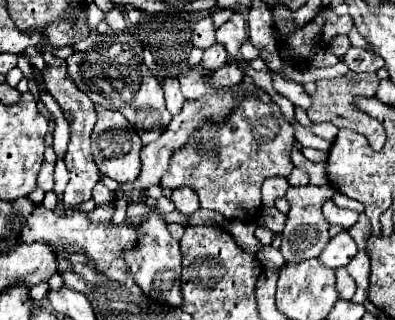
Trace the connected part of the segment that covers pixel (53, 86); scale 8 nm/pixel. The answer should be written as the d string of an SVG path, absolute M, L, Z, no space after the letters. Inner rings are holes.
M40 44L40 54L46 62L46 66L42 68L42 78L44 78L44 84L48 88L48 92L54 96L54 100L60 104L68 124L70 124L70 144L68 144L68 152L66 152L66 168L70 172L70 182L62 194L62 202L66 208L72 208L76 204L82 204L86 200L92 198L92 188L96 186L96 182L100 180L100 172L96 168L96 162L94 162L94 156L92 156L92 150L90 150L90 134L92 134L92 128L96 124L96 108L92 104L92 100L80 92L74 84L74 80L68 76L68 64L66 60L60 60L54 56L54 46L50 44Z

